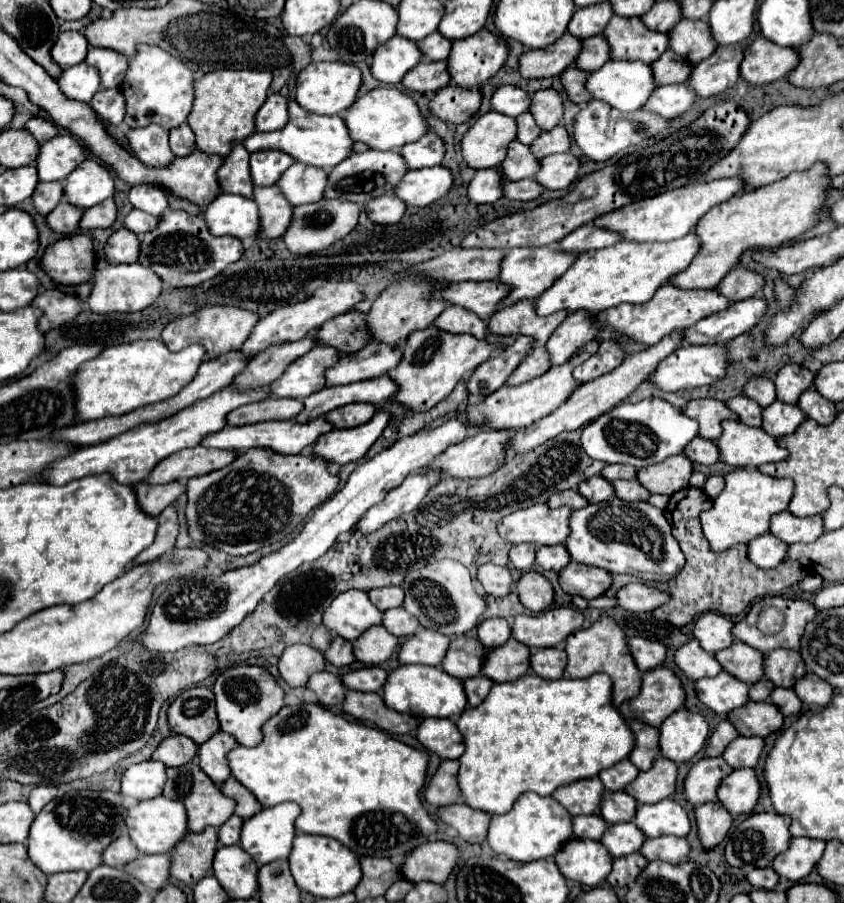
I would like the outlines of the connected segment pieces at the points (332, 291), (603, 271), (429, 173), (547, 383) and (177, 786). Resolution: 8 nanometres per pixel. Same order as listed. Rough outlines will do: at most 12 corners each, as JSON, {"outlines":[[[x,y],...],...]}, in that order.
{"outlines":[[[325,281],[307,301],[261,317],[239,351],[299,341],[363,299],[355,281]],[[619,241],[579,255],[537,315],[647,303],[699,251]],[[447,167],[409,171],[395,195],[429,207],[453,187]],[[585,343],[559,367],[503,385],[463,409],[467,423],[519,431],[565,403],[571,375],[597,351]],[[197,763],[169,767],[163,795],[185,805],[189,831],[221,827],[235,801]]]}

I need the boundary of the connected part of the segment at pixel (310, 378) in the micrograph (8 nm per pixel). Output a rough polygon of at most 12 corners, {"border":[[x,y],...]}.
{"border":[[333,347],[295,359],[271,397],[307,395],[325,387],[325,369],[339,361]]}

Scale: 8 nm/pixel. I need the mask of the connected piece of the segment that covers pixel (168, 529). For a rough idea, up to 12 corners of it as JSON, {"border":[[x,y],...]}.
{"border":[[175,507],[159,515],[157,535],[135,563],[151,563],[171,551],[179,531]]}

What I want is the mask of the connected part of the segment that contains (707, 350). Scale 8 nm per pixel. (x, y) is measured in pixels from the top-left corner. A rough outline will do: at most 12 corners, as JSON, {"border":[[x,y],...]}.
{"border":[[683,345],[649,377],[675,393],[725,375],[725,345]]}

